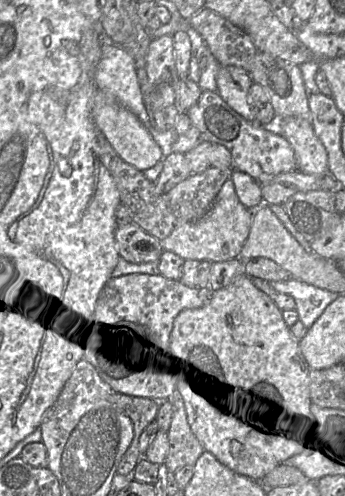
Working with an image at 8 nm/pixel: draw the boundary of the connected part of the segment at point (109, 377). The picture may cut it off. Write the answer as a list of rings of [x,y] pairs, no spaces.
[[[128,274],[110,278],[97,301],[90,332],[84,344],[84,356],[95,365],[101,378],[114,392],[170,401],[175,396],[175,358],[173,352],[174,320],[184,310],[203,307],[210,291],[189,288],[180,280],[162,275]]]

